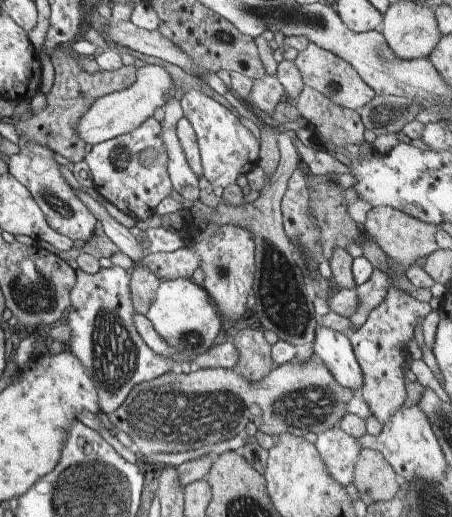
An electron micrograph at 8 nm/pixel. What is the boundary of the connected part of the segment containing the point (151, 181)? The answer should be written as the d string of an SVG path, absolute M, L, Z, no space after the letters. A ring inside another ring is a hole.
M154 117L147 118L145 122L129 132L121 136L106 140L105 142L92 146L91 152L86 154L84 158L91 170L91 176L94 180L95 190L106 200L111 202L122 210L125 214L130 215L137 220L147 220L155 214L155 207L163 200L163 198L170 197L173 190L172 182L168 172L169 156L167 150L163 146L163 138L161 137L161 124ZM146 149L157 150L157 158L153 164L143 164L141 162L141 152Z

